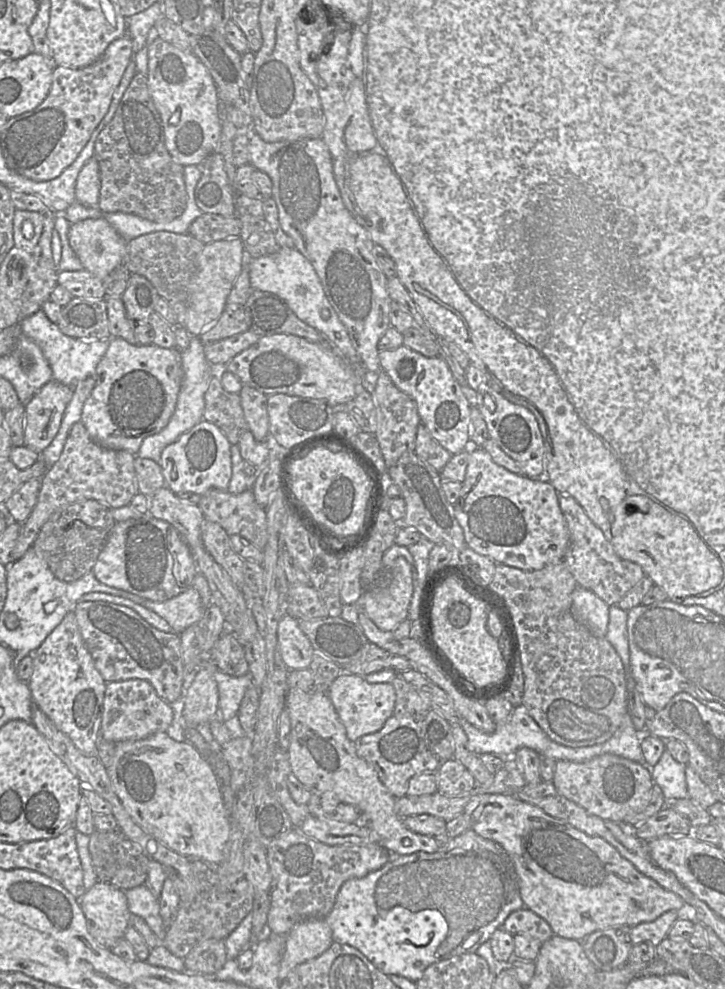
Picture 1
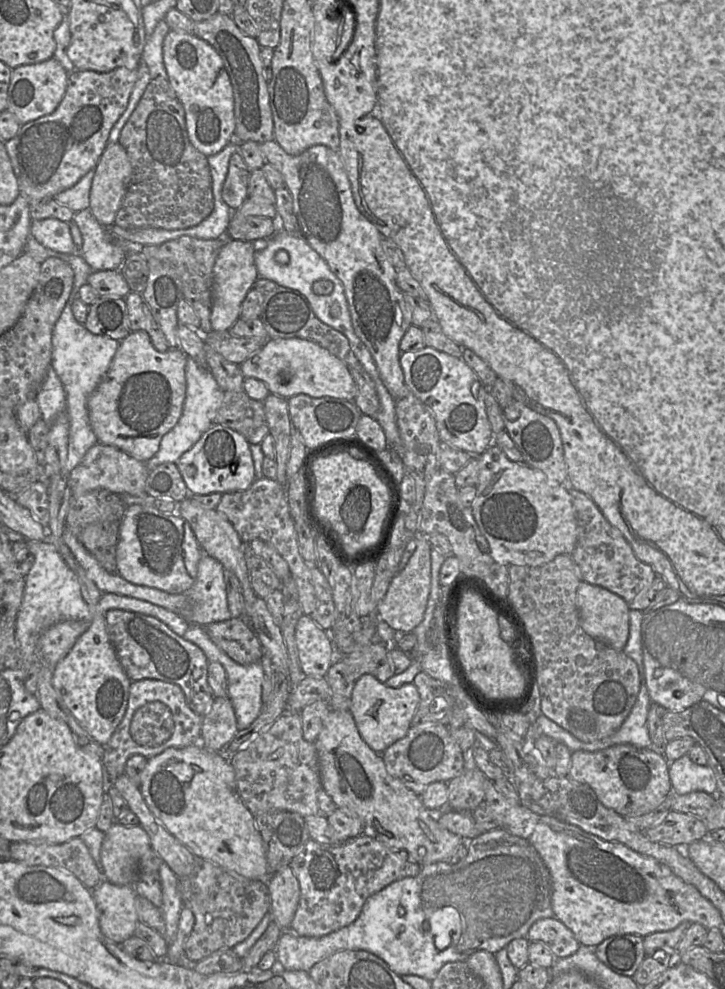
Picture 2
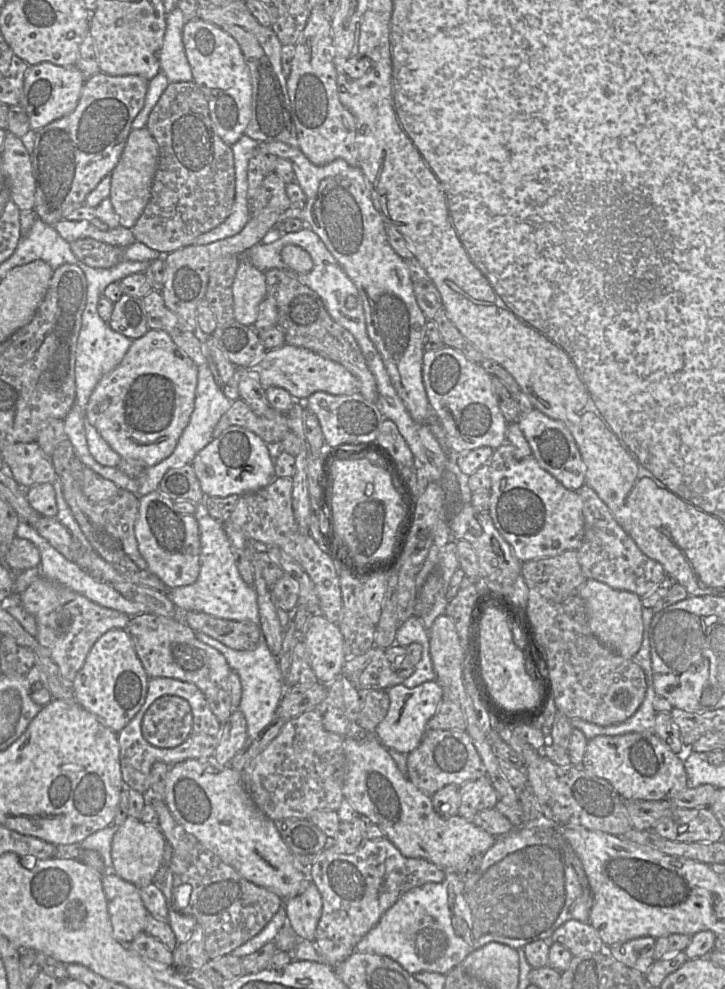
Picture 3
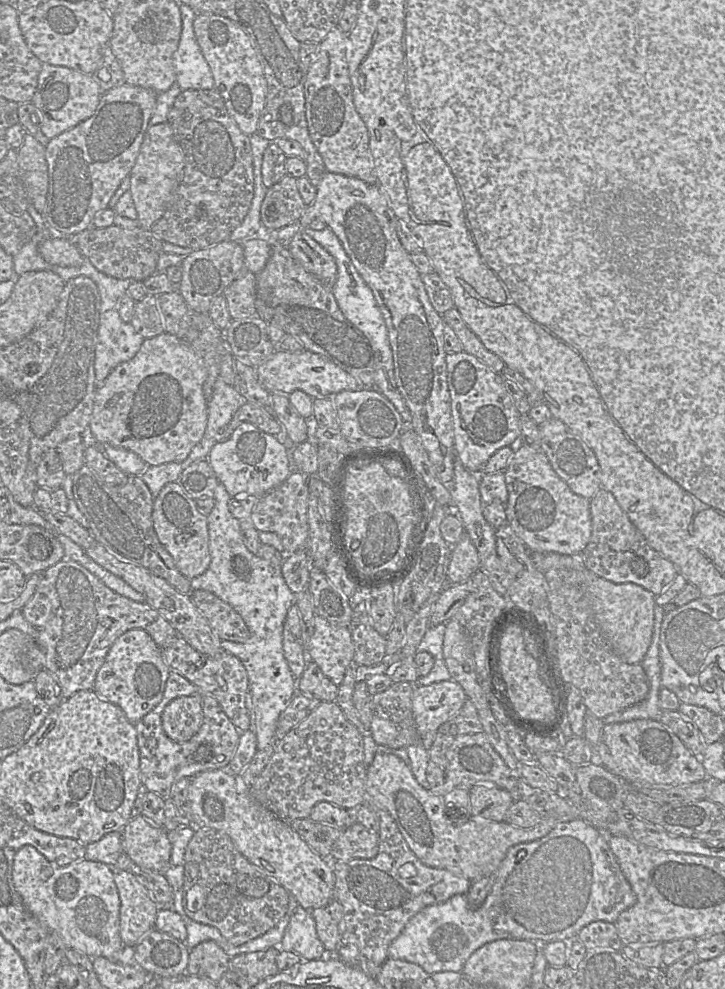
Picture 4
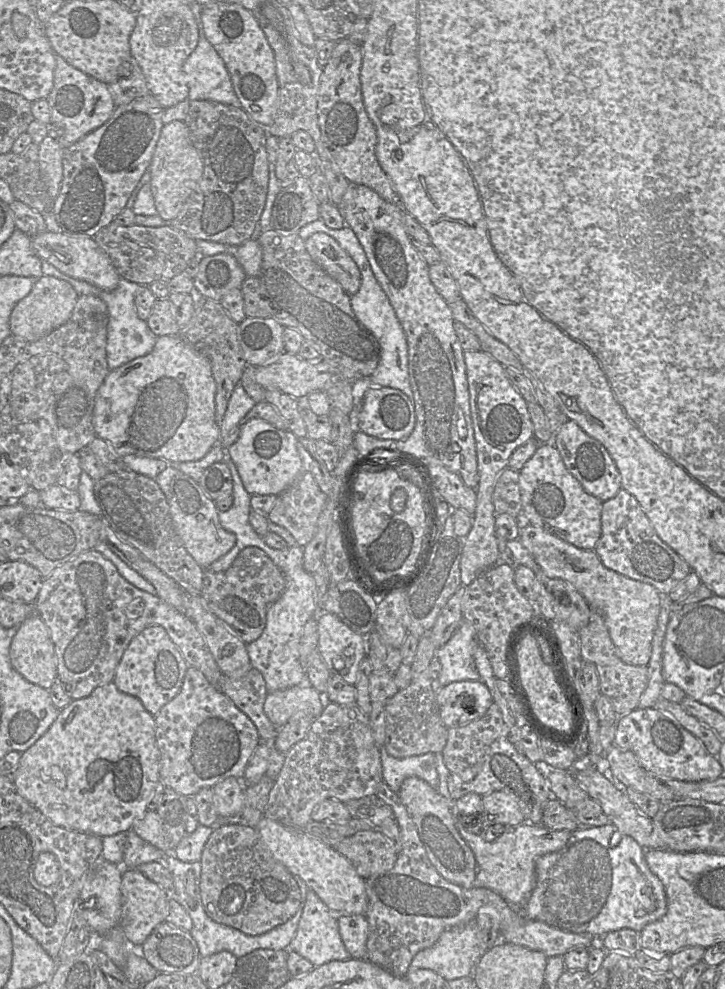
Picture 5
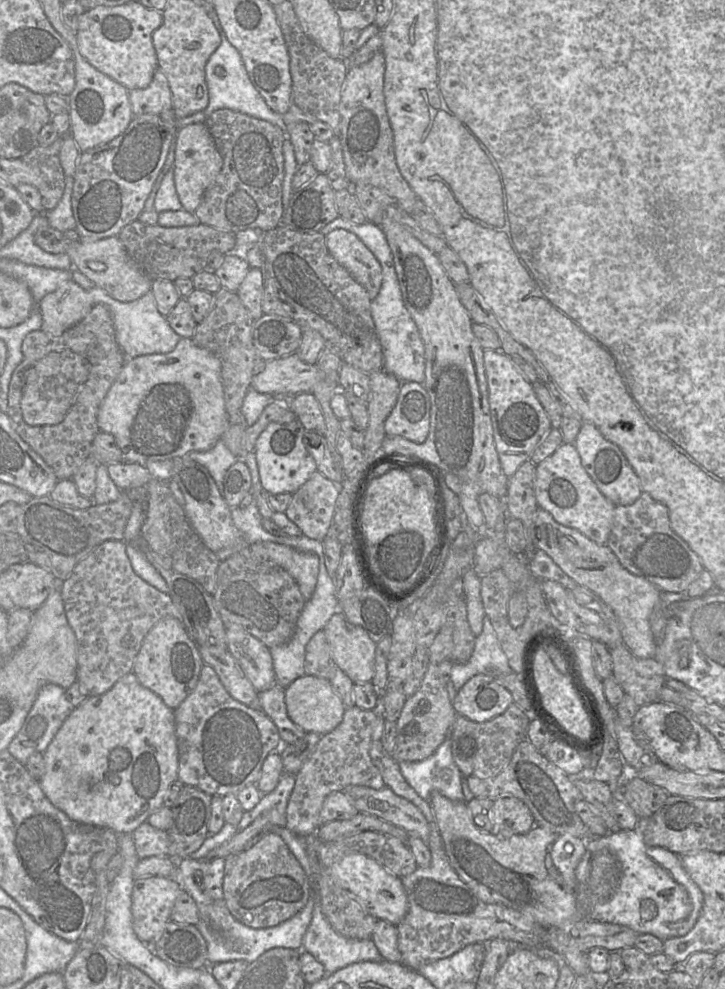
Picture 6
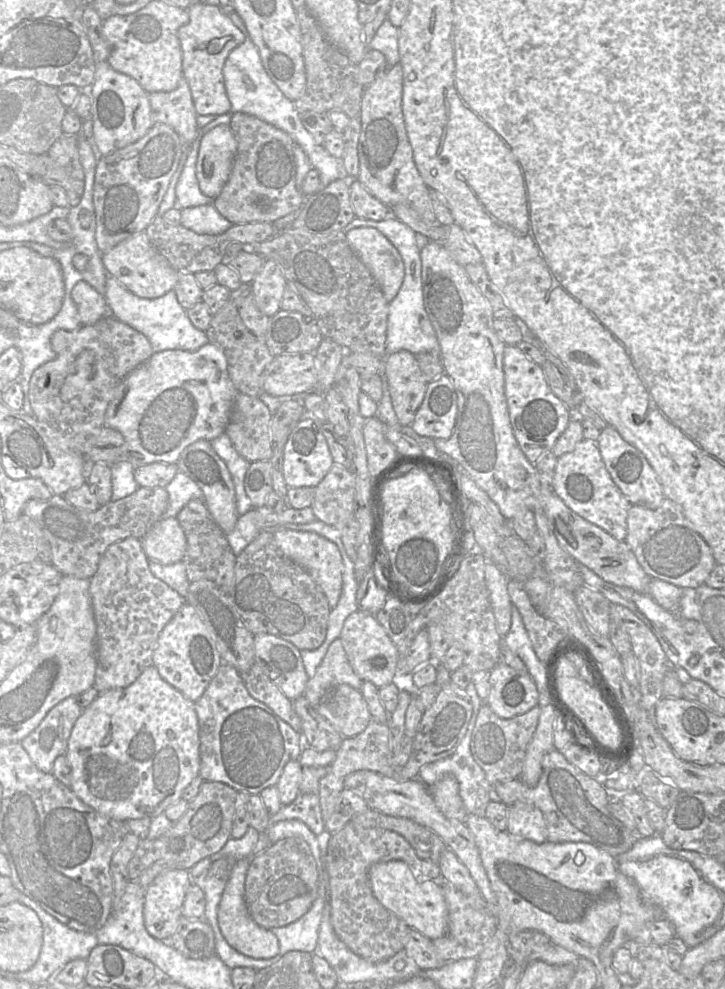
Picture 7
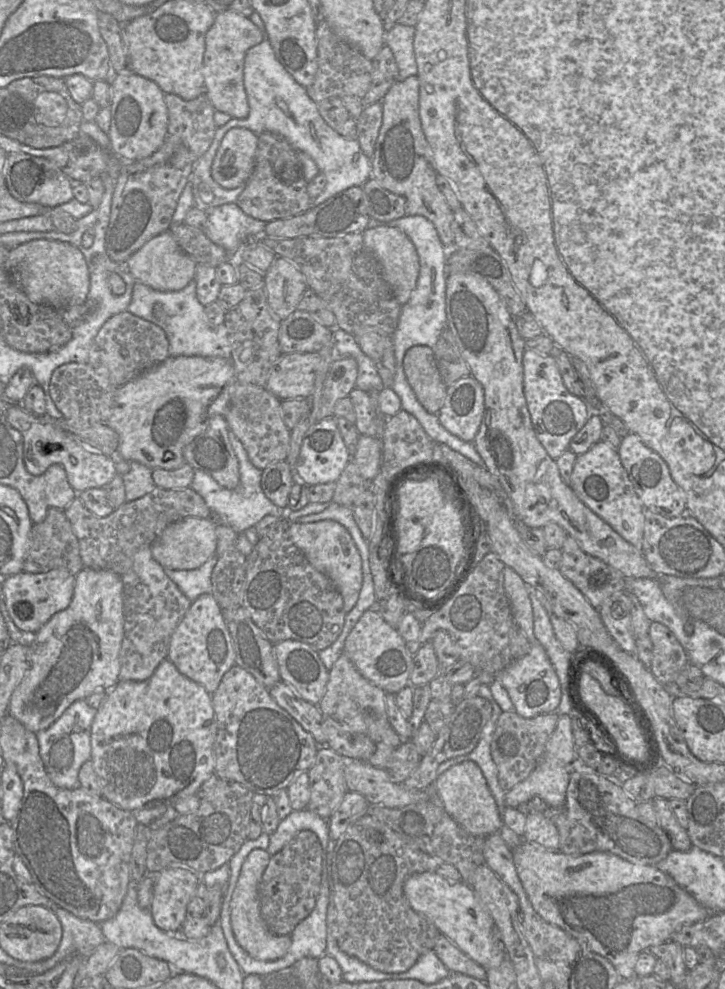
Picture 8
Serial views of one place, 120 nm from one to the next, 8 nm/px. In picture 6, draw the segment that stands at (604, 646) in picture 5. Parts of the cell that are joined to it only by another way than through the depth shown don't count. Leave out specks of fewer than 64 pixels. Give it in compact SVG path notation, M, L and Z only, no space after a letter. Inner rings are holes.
M623 644L609 645L612 657L612 677L638 706L656 702L659 691L667 679L663 665L654 657L639 659L634 657Z

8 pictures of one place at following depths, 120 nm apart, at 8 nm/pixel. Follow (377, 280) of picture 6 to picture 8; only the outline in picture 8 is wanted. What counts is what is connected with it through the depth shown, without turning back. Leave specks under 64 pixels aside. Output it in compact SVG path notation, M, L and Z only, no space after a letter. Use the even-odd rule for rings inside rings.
M388 226L370 227L362 232L365 247L377 259L382 274L397 301L403 305L410 299L420 272L420 261L415 245L401 230Z

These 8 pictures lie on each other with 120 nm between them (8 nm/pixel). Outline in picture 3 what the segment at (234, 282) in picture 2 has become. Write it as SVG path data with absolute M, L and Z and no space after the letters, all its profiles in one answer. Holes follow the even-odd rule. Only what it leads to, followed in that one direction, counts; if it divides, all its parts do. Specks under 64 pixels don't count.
M242 256L232 293L234 320L243 325L253 325L258 316L258 306L267 296L267 285L265 274Z

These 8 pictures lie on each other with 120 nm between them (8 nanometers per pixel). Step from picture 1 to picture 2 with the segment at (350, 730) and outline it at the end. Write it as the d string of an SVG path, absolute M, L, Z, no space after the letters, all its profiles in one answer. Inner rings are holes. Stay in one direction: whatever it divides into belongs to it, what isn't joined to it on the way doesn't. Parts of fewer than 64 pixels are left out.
M365 674L355 682L348 711L352 714L363 740L371 749L382 753L407 734L419 701L418 689L413 683L392 688L373 675Z

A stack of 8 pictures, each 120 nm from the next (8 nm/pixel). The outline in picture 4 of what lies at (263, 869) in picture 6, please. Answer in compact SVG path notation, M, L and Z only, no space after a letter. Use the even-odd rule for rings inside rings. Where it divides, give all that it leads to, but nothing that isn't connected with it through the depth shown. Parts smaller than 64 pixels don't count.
M201 827L200 829L198 829L186 847L183 866L184 866L184 887L186 886L189 888L191 887L193 888L195 885L197 885L201 888L201 891L195 892L194 912L190 912L187 910L185 911L186 915L197 922L217 928L222 934L222 936L234 946L239 946L244 943L247 943L269 931L282 919L282 917L286 914L288 910L291 894L282 885L280 885L278 882L276 882L274 879L263 873L259 868L257 868L254 864L252 864L236 848L231 837L223 831L207 827Z

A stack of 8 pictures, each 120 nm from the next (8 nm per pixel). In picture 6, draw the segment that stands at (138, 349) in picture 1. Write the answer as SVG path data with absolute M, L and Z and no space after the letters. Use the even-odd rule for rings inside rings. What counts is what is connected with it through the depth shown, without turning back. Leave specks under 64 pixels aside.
M182 338L177 343L175 349L168 353L147 354L132 359L127 359L118 377L107 392L97 415L99 430L114 436L118 447L123 454L123 460L130 463L144 465L150 461L160 461L181 457L191 452L208 451L222 437L227 427L227 412L225 408L224 391L221 379L221 361L207 349L197 346L192 339Z

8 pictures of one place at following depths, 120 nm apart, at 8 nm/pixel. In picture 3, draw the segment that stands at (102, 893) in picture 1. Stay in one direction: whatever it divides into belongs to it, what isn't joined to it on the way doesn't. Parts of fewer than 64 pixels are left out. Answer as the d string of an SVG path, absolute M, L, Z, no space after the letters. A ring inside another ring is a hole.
M114 872L103 875L102 887L107 899L113 935L123 944L131 943L144 933L150 916L140 894L140 888Z

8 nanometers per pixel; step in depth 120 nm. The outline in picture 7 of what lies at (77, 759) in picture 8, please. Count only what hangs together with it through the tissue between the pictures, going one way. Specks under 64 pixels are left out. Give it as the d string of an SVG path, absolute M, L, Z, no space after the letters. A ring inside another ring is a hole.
M70 696L55 705L37 728L20 743L37 768L51 773L54 761L67 750L68 739L83 709Z

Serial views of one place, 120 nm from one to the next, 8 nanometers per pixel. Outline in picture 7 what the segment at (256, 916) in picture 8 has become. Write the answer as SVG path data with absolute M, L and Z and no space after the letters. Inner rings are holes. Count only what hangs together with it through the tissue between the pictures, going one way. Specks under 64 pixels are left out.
M242 858L233 866L219 904L218 923L224 938L236 951L254 959L268 959L279 953L279 941L271 930L260 927L249 913L245 899L245 880L251 858Z

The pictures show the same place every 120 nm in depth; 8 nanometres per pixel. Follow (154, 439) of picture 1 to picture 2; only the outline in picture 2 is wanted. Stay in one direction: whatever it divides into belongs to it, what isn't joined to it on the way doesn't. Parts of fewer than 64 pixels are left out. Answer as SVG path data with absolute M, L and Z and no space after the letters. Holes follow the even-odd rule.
M188 358L185 368L186 396L183 410L177 424L161 439L156 454L146 462L148 471L165 463L176 463L177 460L201 438L211 425L223 401L224 391L218 386L211 373Z

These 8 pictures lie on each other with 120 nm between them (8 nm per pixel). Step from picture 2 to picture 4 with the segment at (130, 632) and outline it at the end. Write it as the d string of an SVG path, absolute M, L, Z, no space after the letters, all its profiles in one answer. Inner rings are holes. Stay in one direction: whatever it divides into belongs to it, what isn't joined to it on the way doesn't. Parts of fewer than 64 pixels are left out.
M183 638L174 643L162 645L160 648L171 672L182 675L213 696L237 729L245 731L251 728L251 714L246 707L246 694L249 690L248 674L236 656L226 651L216 656L206 656L190 646Z

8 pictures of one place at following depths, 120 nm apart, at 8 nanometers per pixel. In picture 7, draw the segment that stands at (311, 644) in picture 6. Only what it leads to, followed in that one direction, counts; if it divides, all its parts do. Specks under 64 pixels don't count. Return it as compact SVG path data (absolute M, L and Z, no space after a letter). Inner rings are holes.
M336 639L329 645L316 673L309 678L303 696L315 707L332 688L346 684L360 691L363 683L349 663L342 642Z

